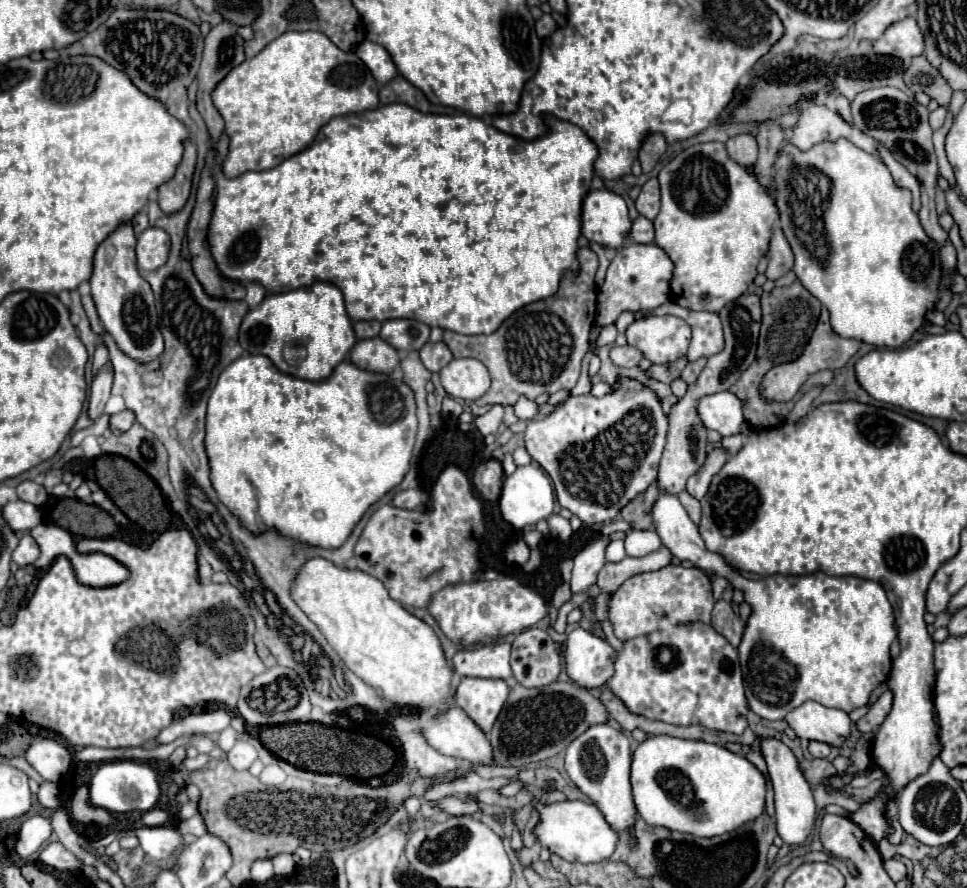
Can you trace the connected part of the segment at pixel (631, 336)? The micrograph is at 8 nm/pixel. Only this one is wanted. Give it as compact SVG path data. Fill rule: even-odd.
M648 315L628 325L626 341L650 363L664 365L686 355L690 343L690 325L674 315Z

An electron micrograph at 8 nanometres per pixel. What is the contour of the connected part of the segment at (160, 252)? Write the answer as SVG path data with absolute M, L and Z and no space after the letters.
M148 227L138 235L136 255L140 271L154 271L162 267L168 259L170 235L158 227Z

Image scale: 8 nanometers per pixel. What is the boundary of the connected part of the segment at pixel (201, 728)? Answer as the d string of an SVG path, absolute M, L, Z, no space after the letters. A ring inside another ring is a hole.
M224 709L190 713L186 717L180 717L178 721L174 721L170 727L162 729L158 733L158 737L154 739L154 745L172 743L174 739L178 739L182 735L190 735L190 733L204 733L204 735L220 733L230 725L230 719L232 719L230 713L224 711Z

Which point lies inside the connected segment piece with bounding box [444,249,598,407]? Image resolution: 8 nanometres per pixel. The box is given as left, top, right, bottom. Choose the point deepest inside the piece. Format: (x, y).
(539, 349)

